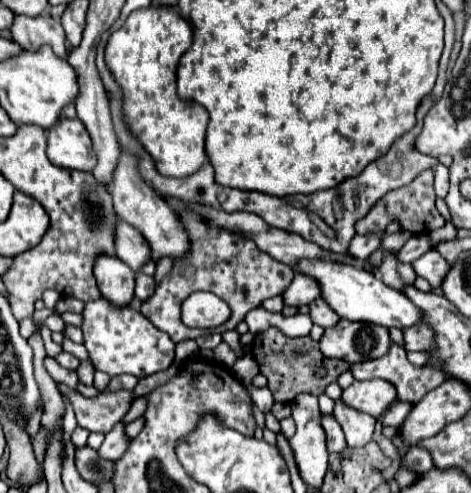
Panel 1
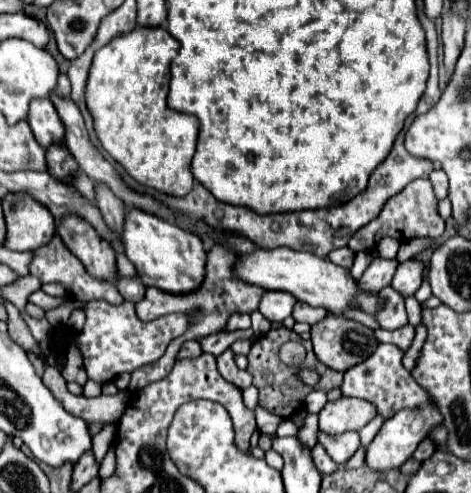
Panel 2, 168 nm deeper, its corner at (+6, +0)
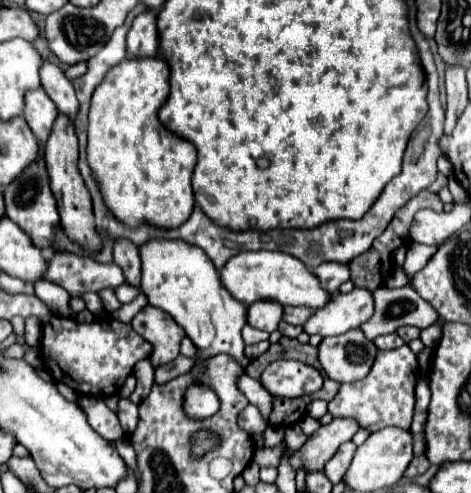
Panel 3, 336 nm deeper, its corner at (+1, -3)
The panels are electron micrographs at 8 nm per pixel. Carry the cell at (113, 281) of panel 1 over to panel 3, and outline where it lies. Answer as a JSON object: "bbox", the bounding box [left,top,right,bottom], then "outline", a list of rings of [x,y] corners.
{"bbox":[45,116,101,250],"outline":[[[59,116],[53,126],[53,132],[45,144],[45,164],[47,164],[47,174],[51,180],[51,192],[59,206],[61,228],[67,238],[81,242],[81,246],[89,246],[89,250],[97,250],[97,246],[101,246],[101,238],[97,238],[97,228],[93,226],[91,194],[77,168],[77,158],[79,158],[79,150],[77,150],[77,136],[75,136],[73,122],[65,116]]]}

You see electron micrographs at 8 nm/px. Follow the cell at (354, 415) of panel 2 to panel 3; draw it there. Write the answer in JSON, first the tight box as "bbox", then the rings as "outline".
{"bbox":[291,418,359,470],"outline":[[[333,418],[329,424],[323,424],[313,436],[307,438],[307,442],[291,454],[291,466],[293,468],[305,468],[309,470],[321,470],[325,462],[337,452],[337,448],[351,440],[355,432],[359,430],[357,422],[353,418]]]}

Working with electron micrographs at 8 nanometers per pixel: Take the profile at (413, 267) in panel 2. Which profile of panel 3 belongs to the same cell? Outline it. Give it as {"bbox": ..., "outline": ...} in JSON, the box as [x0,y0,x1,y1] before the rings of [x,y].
{"bbox":[361,284,437,340],"outline":[[[409,284],[403,288],[381,286],[373,292],[373,298],[375,314],[361,326],[369,340],[381,334],[391,334],[399,326],[427,328],[437,320],[437,312],[429,306],[429,302],[421,300],[421,296],[413,292],[413,286]]]}

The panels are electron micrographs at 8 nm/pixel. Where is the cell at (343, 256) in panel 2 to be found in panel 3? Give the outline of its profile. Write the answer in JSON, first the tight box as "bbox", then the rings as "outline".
{"bbox":[313,262,351,292],"outline":[[[323,262],[313,270],[313,274],[317,274],[323,288],[327,288],[329,292],[337,292],[339,286],[347,282],[351,276],[349,264],[339,264],[339,262]]]}

